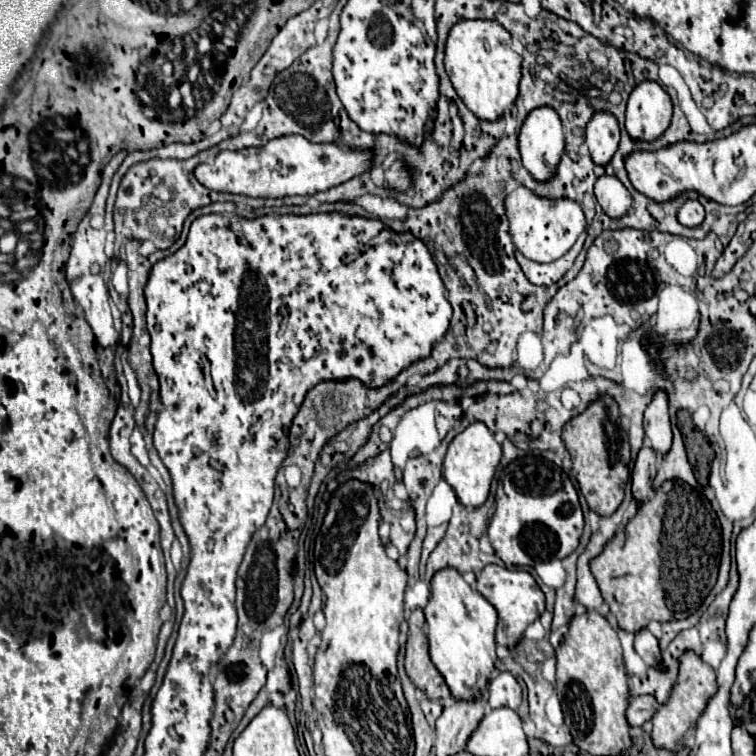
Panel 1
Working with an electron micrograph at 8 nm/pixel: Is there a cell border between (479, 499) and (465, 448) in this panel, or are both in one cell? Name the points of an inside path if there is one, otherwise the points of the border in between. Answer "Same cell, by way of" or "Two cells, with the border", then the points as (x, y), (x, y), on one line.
Same cell, by way of (484, 487)

